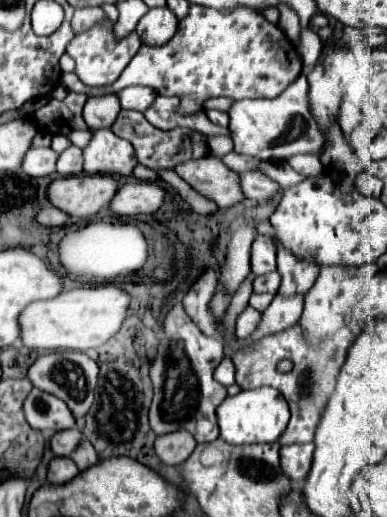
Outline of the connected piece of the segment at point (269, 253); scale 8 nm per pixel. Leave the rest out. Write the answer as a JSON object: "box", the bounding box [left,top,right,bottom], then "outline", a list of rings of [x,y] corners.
{"box":[252,236,276,276],"outline":[[[258,236],[252,244],[252,272],[256,276],[268,274],[276,270],[276,246],[274,240],[268,236]]]}

